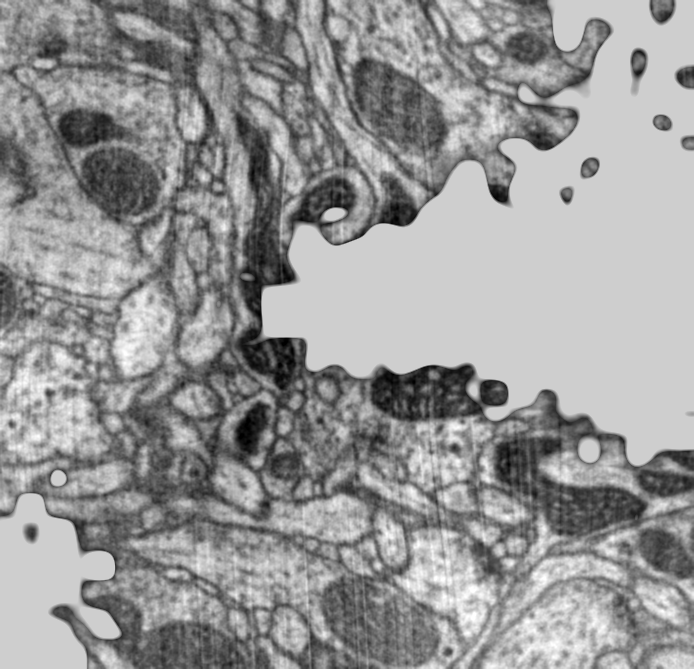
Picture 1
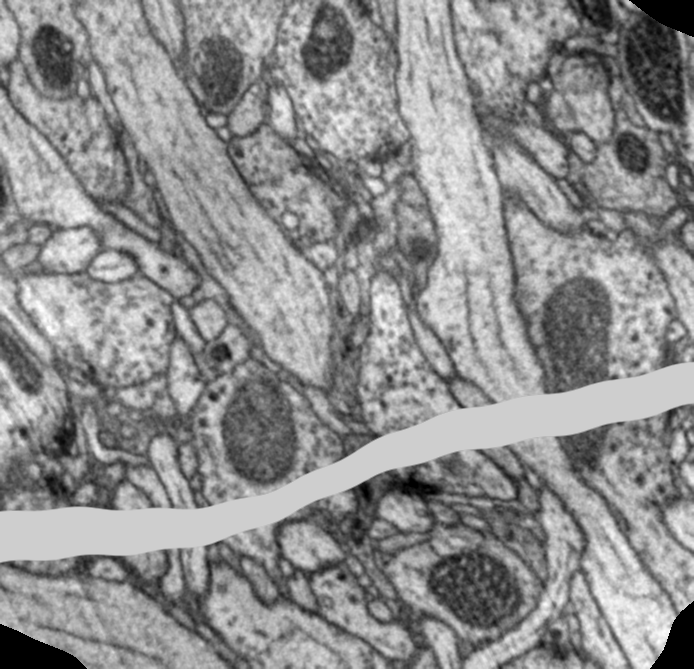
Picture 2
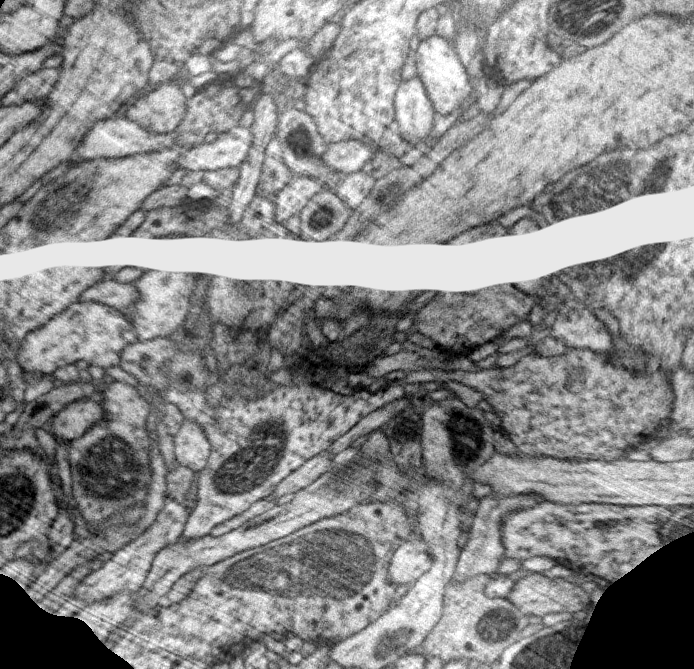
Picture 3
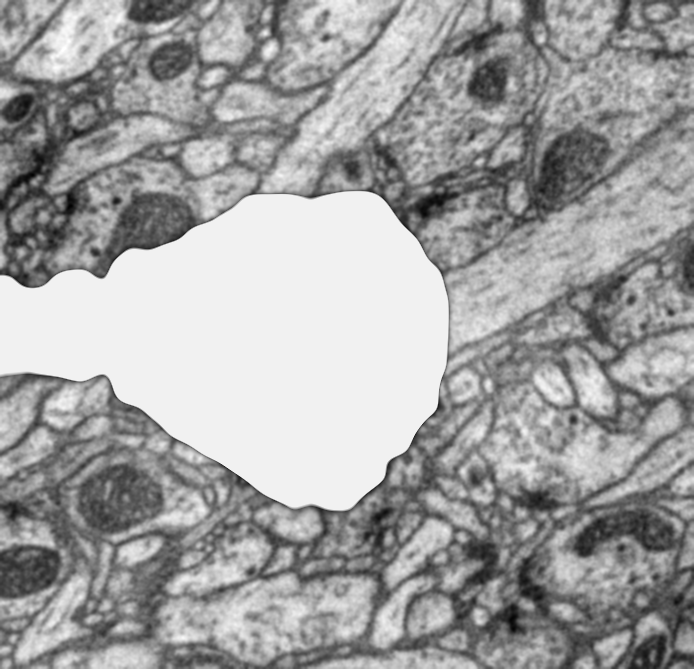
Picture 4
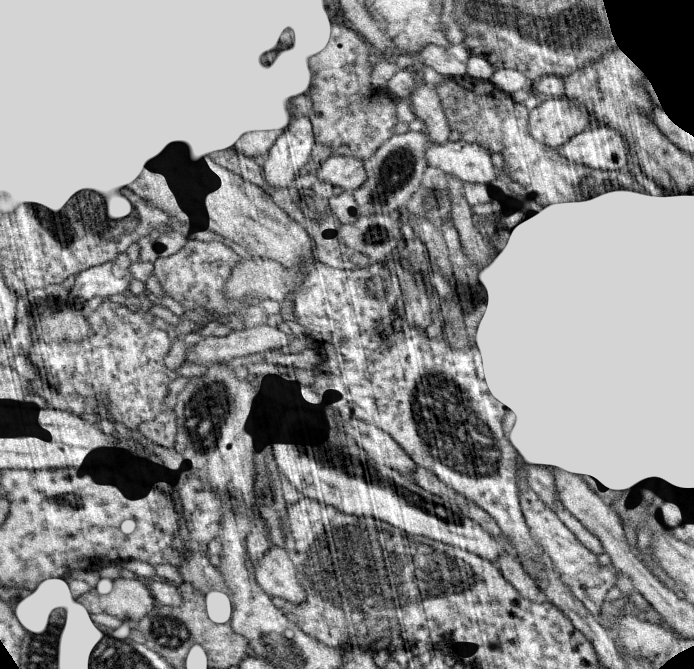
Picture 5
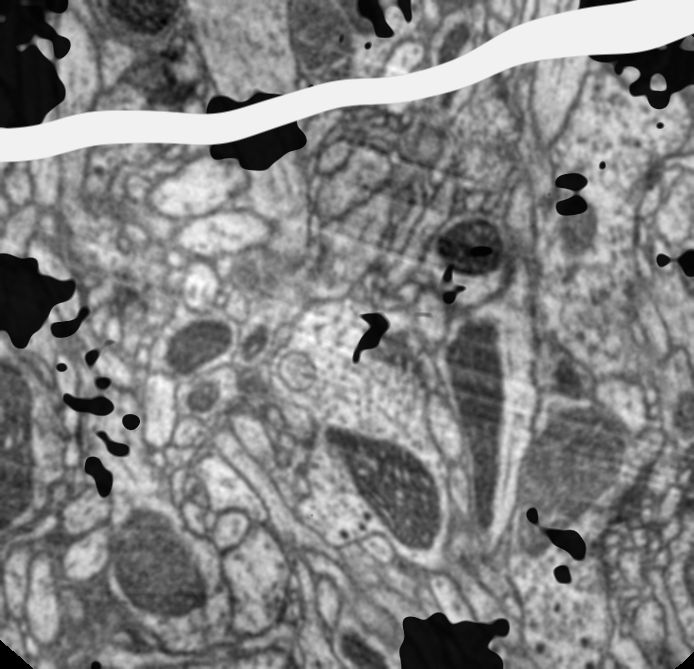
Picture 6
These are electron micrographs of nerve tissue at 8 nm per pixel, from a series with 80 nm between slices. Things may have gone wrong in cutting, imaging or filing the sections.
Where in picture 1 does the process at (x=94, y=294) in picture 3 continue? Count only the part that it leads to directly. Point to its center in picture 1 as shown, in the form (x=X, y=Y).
(x=391, y=537)

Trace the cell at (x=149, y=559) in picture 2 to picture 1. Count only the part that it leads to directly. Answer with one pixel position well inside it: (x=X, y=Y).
(x=291, y=632)

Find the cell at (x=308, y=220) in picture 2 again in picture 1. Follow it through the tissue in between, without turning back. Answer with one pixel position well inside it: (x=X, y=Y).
(x=216, y=209)

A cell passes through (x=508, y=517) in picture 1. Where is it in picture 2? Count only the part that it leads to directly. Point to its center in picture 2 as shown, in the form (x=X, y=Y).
(x=438, y=637)

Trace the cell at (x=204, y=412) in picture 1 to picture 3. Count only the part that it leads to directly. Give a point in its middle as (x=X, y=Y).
(x=344, y=157)

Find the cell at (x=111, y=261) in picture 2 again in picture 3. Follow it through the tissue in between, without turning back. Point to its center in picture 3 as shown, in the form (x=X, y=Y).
(x=413, y=117)

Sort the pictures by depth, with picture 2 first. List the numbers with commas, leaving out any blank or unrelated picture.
2, 4, 3, 5, 6, 1

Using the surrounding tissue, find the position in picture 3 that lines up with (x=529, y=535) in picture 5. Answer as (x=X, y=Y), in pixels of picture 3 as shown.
(x=176, y=545)

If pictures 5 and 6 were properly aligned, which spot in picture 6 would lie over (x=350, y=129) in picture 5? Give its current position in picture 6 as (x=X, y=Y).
(x=157, y=289)

